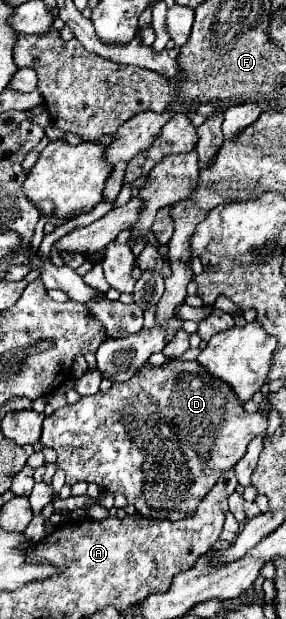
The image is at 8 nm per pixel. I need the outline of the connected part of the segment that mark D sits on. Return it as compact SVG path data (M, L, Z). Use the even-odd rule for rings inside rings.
M171 359L161 367L153 367L153 365L143 365L143 369L139 369L139 373L135 373L129 381L125 383L113 383L113 387L107 393L97 393L93 397L81 397L75 405L65 405L61 409L57 409L51 417L45 419L43 423L43 435L41 435L41 445L43 447L51 447L57 451L57 467L65 471L67 475L67 485L75 485L75 483L95 483L99 485L103 491L107 493L121 493L127 497L129 503L135 505L137 513L145 519L169 519L169 521L179 521L183 517L191 517L199 505L199 501L203 501L203 497L213 489L213 485L219 479L219 473L223 473L223 469L233 467L247 449L247 443L257 437L261 431L267 429L267 413L265 411L257 411L257 413L245 413L243 415L243 407L239 405L239 399L235 397L235 393L231 393L229 385L223 385L223 381L215 381L215 377L207 377L207 373L203 373L203 367L195 361L177 361Z

